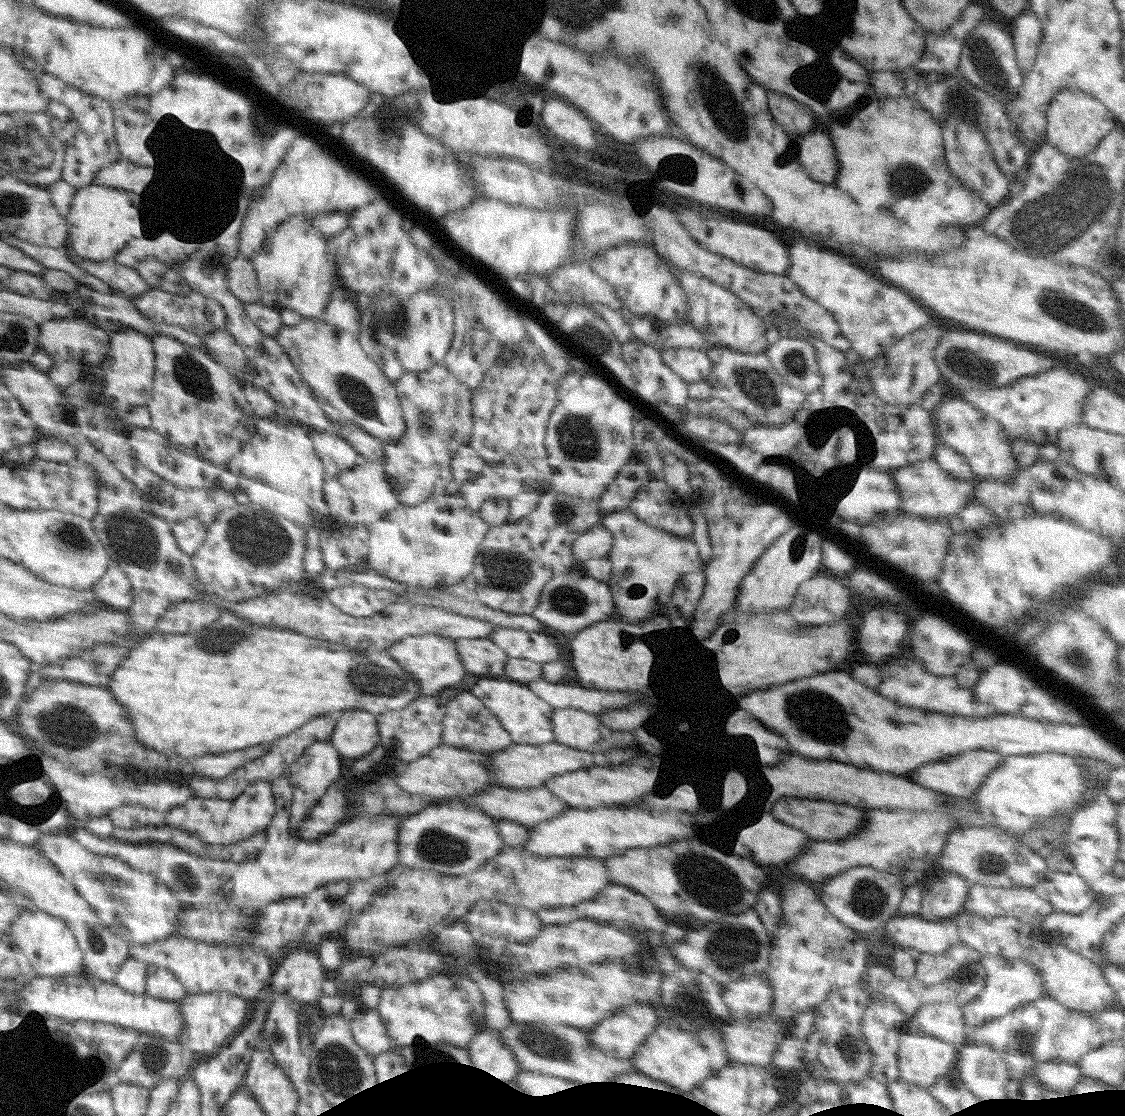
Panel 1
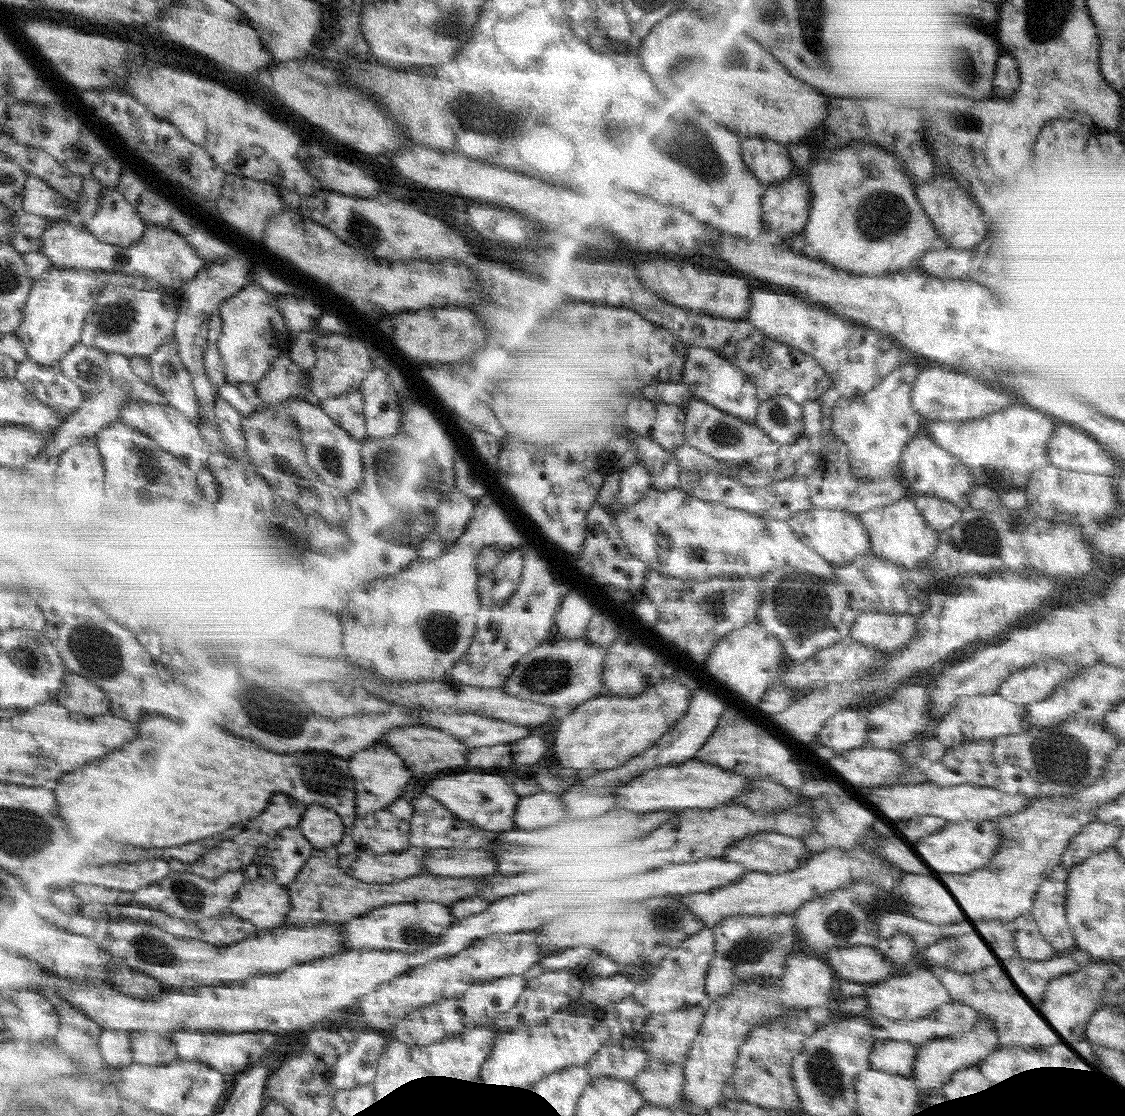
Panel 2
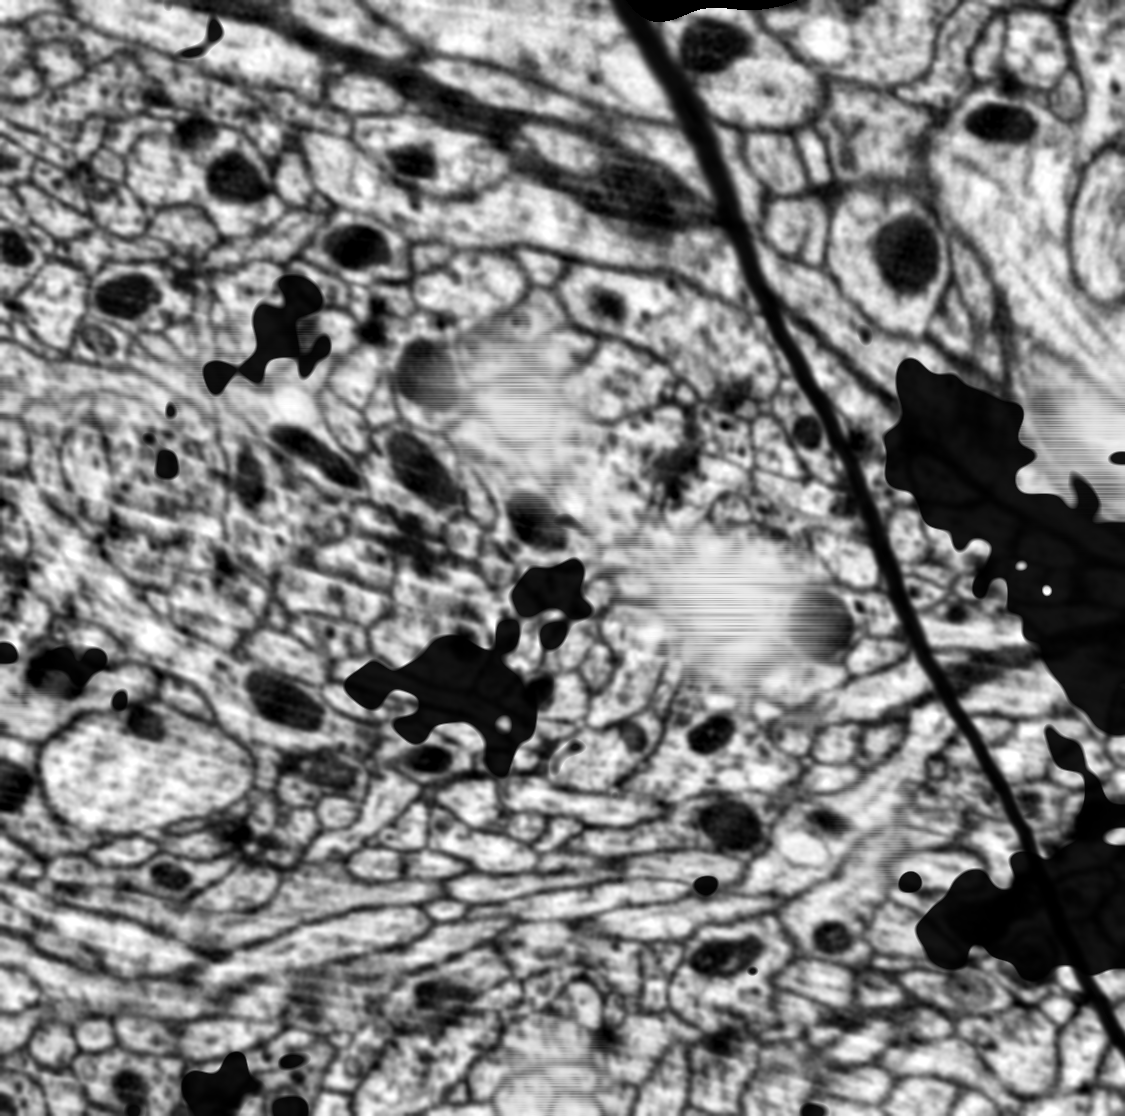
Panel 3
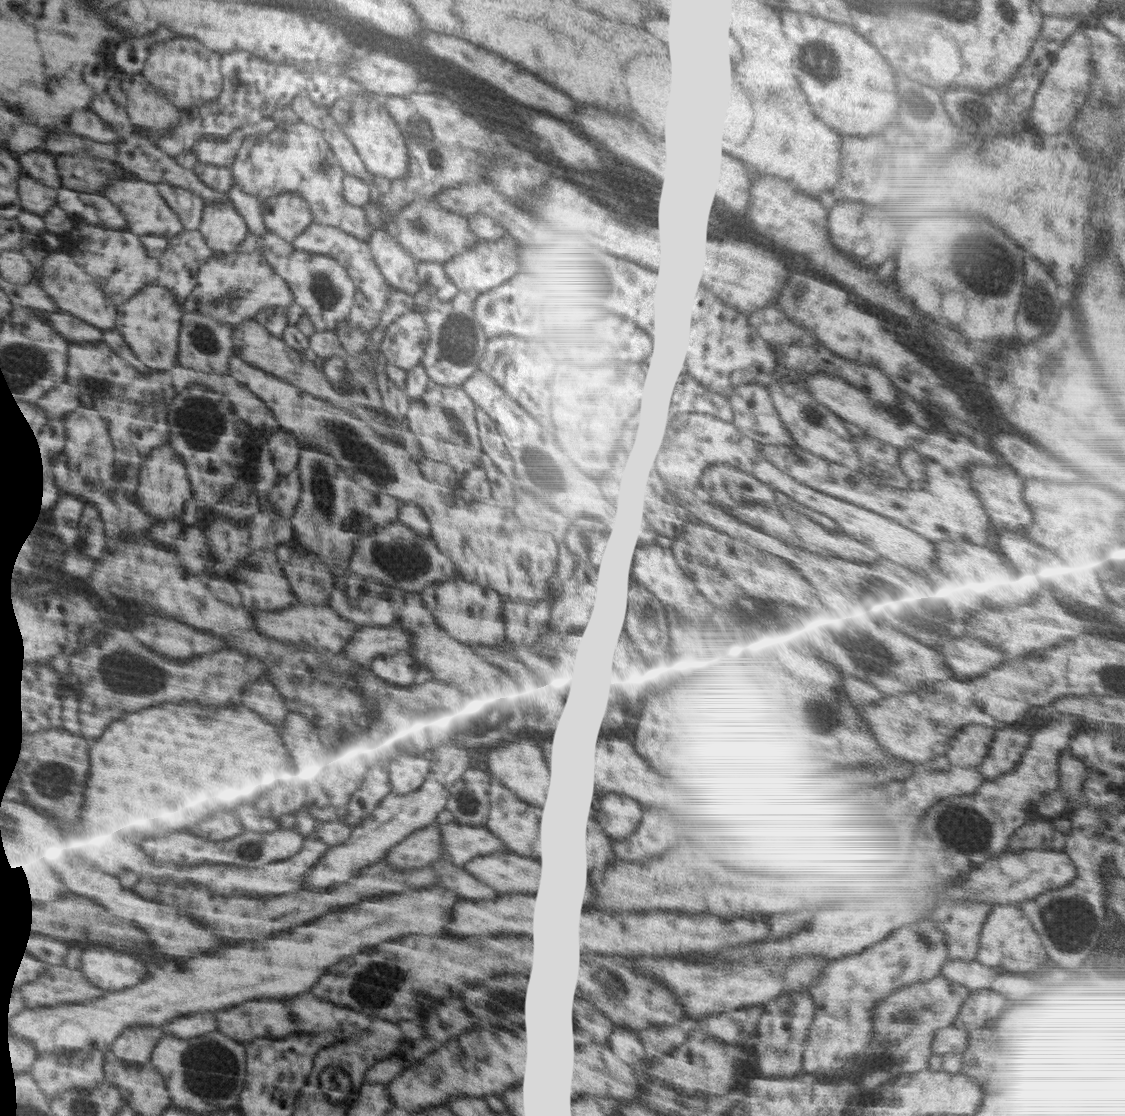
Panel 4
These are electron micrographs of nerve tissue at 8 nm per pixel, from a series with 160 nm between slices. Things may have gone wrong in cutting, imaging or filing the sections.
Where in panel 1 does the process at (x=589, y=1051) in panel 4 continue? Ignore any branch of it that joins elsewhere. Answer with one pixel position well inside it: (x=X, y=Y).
(x=442, y=1010)

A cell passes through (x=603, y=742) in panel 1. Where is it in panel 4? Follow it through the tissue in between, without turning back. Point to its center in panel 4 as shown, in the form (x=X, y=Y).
(x=617, y=818)

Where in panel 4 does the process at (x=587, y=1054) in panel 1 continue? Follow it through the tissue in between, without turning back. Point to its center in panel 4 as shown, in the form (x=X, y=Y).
(x=477, y=1113)

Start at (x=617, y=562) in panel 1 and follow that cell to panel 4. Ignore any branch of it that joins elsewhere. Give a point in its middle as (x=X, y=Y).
(x=659, y=570)

